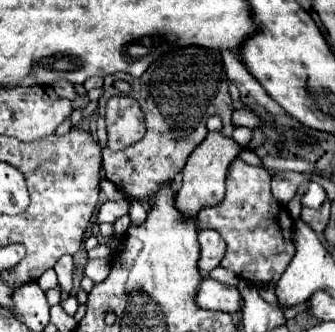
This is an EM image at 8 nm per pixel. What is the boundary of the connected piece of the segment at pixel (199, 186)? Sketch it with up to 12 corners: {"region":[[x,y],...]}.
{"region":[[209,131],[183,167],[185,217],[223,199],[227,167],[245,147]]}

